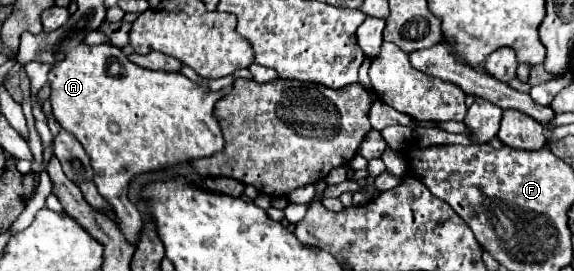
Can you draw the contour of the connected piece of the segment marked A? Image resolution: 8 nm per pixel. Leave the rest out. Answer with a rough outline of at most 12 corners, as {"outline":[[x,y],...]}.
{"outline":[[111,43],[51,65],[53,115],[135,247],[143,171],[223,149],[225,95]]}

